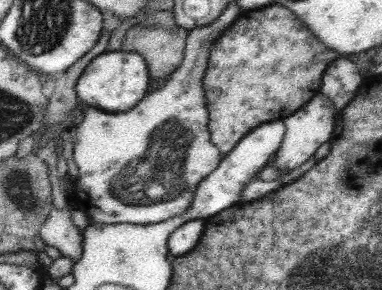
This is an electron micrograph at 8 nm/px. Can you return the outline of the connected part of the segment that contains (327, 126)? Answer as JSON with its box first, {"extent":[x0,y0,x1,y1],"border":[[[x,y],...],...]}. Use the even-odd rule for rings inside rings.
{"extent":[273,94,337,174],"border":[[[317,94],[295,113],[283,118],[281,122],[283,123],[284,136],[273,155],[273,167],[285,174],[312,158],[321,145],[331,141],[337,127],[336,115],[337,111],[332,100],[328,96]]]}

